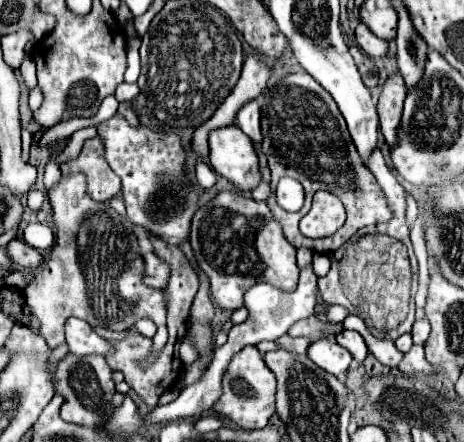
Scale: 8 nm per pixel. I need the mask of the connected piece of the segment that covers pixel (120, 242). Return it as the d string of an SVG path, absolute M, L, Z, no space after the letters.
M84 173L62 175L60 181L48 189L48 199L56 227L56 243L44 257L34 281L24 289L26 305L40 323L40 335L50 349L56 349L64 343L64 323L72 315L90 325L114 325L114 321L138 321L146 317L158 327L152 339L157 352L146 360L147 365L152 363L168 340L168 301L164 291L152 289L142 281L144 261L134 225L110 205L88 197Z

